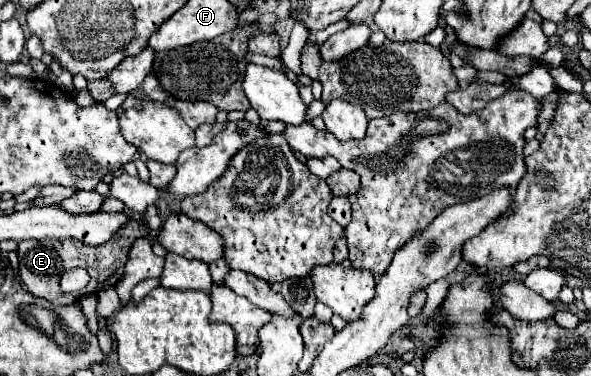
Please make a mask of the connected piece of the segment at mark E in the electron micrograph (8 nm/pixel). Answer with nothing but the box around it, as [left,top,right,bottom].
[17,219,149,303]

